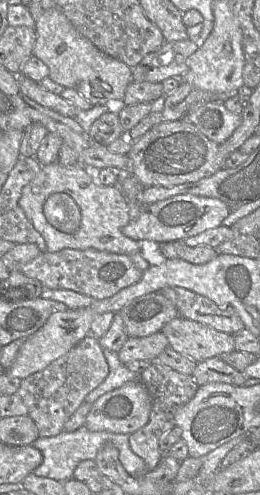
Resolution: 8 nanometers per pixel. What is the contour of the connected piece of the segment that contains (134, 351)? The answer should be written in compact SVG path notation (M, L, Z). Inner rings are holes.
M161 331L147 337L128 337L118 352L118 358L123 364L135 360L153 362L168 346L168 340Z

